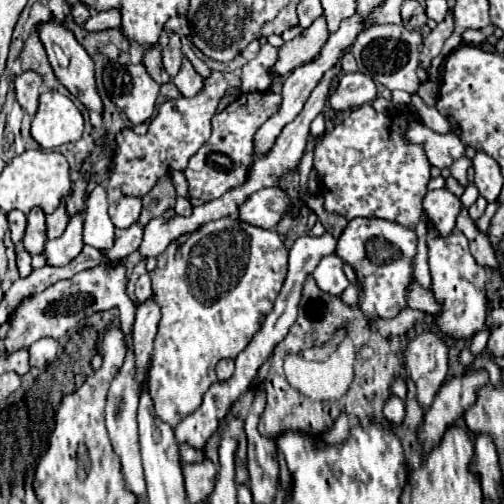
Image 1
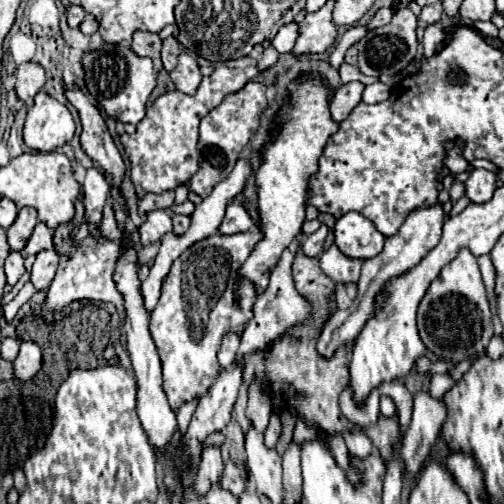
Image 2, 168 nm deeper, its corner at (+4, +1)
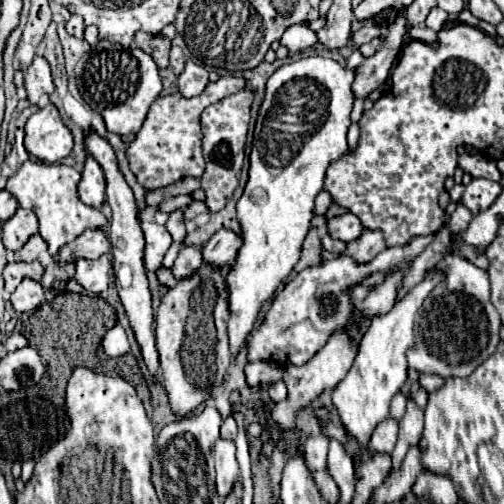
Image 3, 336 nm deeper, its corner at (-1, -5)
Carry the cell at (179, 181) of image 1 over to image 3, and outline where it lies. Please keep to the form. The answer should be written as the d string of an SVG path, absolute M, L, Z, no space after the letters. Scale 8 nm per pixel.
M179 208L179 210L171 212L165 226L167 226L167 230L169 230L171 238L173 238L173 244L169 246L169 250L167 250L167 254L165 254L165 258L163 258L161 264L163 264L163 268L171 270L171 266L173 266L173 262L175 262L179 250L183 248L183 238L185 238L185 234L187 234L187 232L185 232L185 226L183 226L183 210Z

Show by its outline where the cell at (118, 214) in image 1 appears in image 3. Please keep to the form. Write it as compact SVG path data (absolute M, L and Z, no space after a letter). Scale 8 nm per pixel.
M85 230L85 234L81 234L79 238L61 246L59 252L55 254L55 260L59 264L69 264L79 258L93 260L93 258L99 258L101 254L111 254L107 232L105 230Z

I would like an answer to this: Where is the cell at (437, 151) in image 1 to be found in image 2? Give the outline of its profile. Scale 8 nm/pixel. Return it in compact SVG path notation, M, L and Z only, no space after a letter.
M452 148L448 150L448 154L444 156L444 166L452 172L452 174L460 174L460 172L466 172L466 170L472 170L470 164L464 160L464 156L460 154L460 148Z

